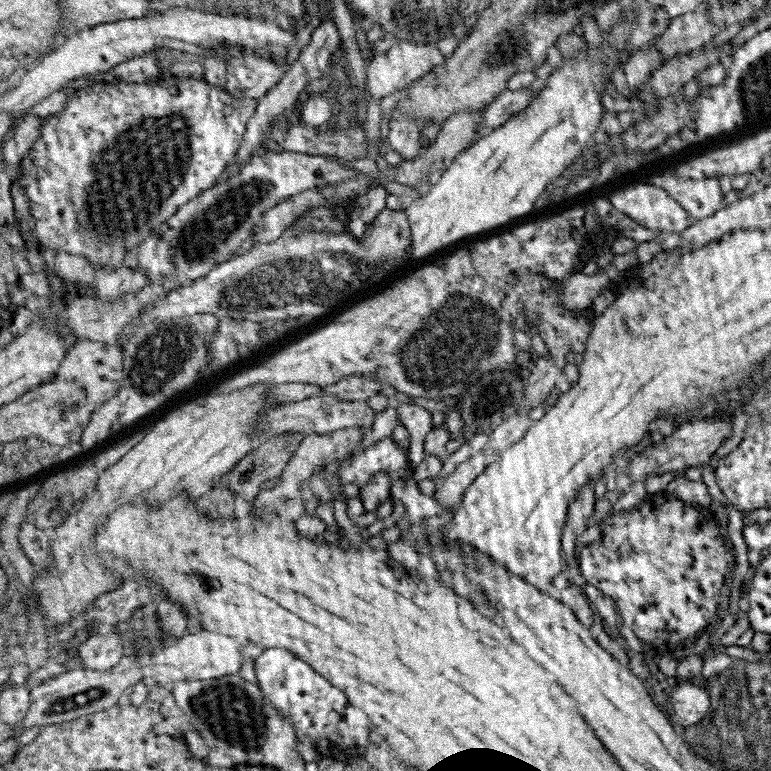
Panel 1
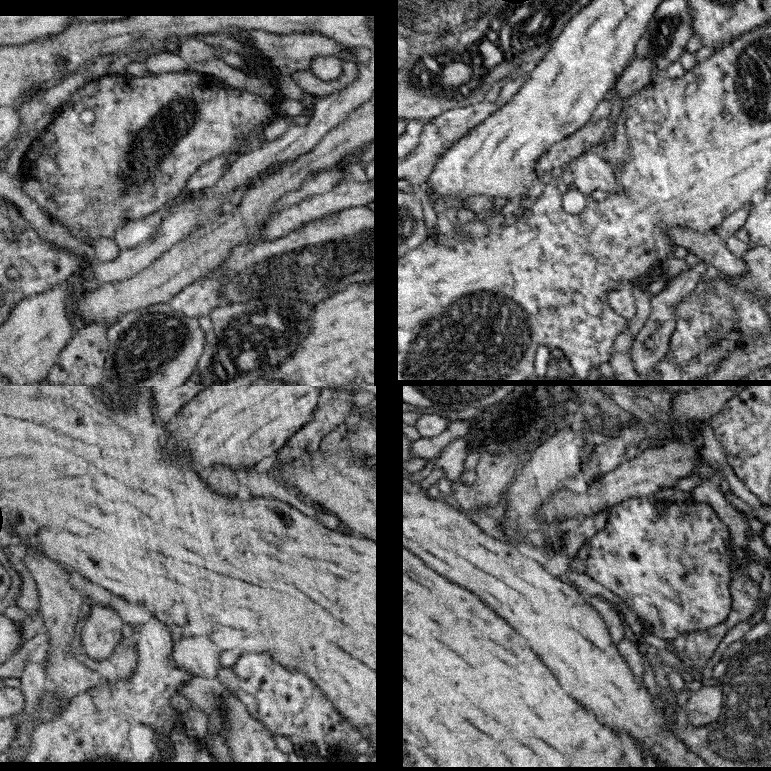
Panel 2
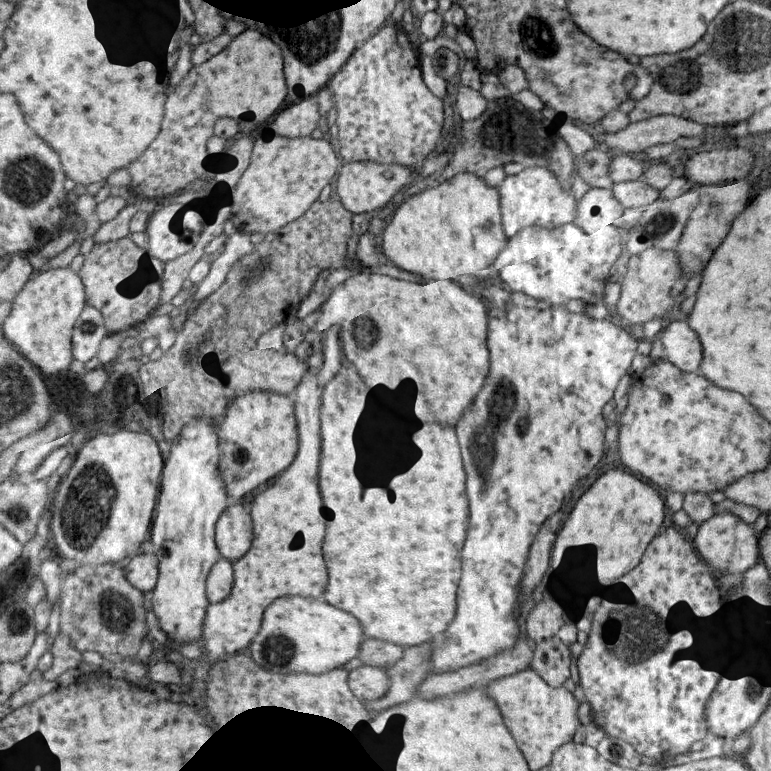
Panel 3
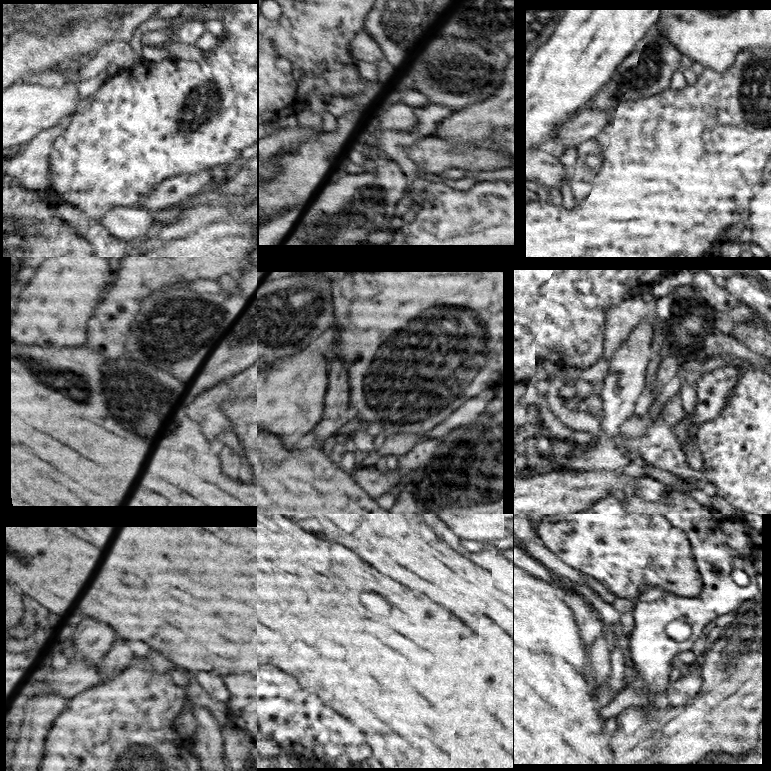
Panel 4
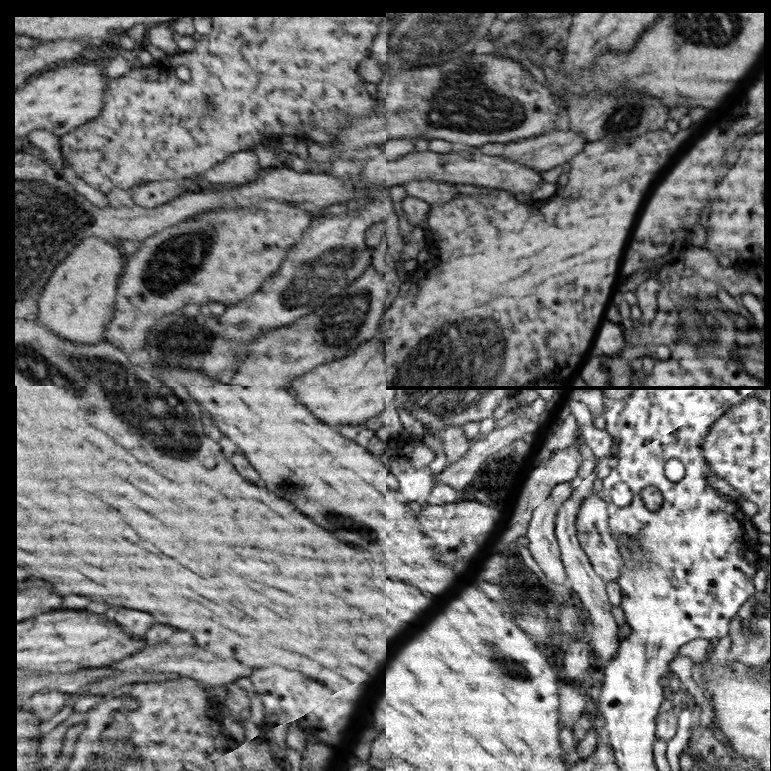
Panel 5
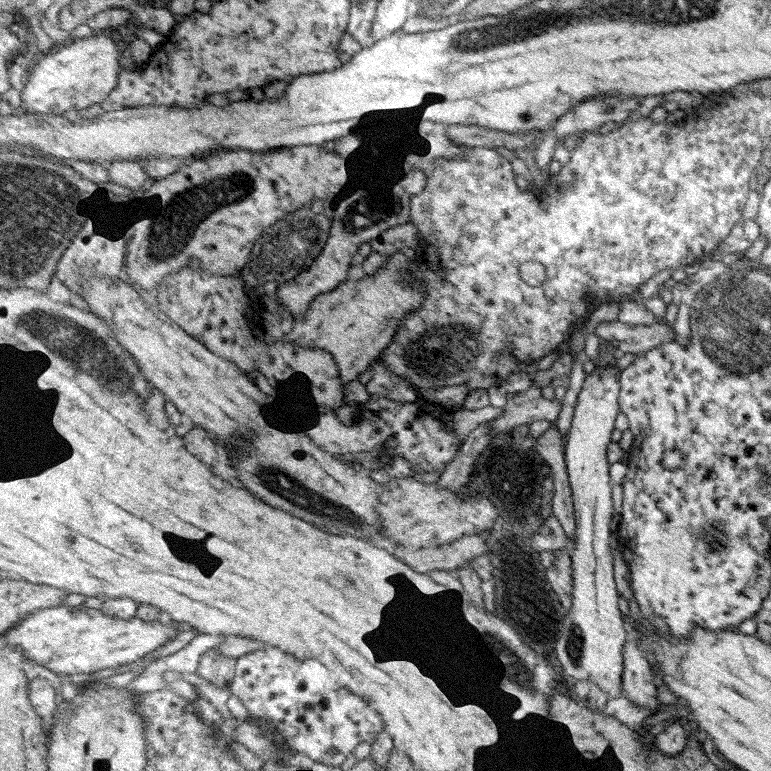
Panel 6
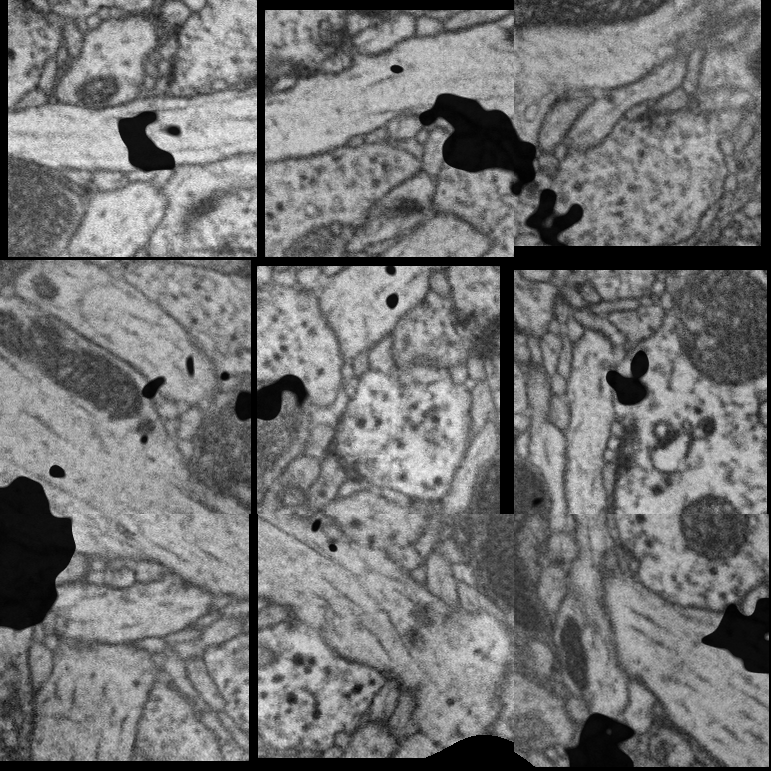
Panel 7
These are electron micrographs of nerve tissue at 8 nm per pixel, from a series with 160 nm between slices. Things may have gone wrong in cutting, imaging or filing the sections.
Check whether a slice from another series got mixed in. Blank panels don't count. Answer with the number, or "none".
3

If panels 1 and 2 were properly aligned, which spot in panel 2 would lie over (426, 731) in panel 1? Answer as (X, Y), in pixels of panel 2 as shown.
(446, 733)

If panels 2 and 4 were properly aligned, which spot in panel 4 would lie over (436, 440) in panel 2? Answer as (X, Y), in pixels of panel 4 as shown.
(381, 462)

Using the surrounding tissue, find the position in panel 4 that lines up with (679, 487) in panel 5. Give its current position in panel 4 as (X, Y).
(693, 498)

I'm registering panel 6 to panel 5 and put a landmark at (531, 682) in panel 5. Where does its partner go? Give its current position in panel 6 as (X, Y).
(553, 705)

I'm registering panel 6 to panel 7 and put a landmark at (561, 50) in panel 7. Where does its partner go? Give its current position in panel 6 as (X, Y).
(572, 66)

